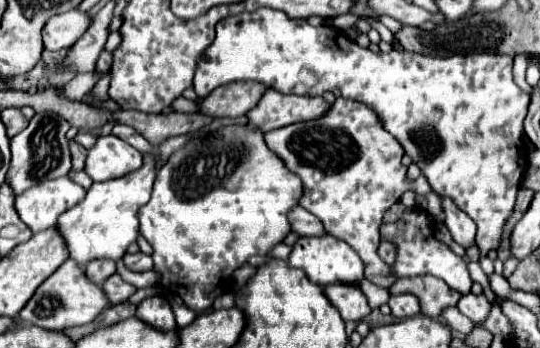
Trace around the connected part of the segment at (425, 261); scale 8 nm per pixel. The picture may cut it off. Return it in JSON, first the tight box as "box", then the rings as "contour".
{"box":[380,207,472,293],"contour":[[[416,207],[406,209],[400,221],[390,223],[390,225],[382,225],[380,233],[382,233],[384,239],[396,243],[398,255],[396,255],[396,263],[392,265],[392,269],[396,269],[398,277],[434,275],[434,277],[444,279],[452,289],[456,289],[460,293],[470,293],[472,279],[470,279],[470,273],[466,269],[464,259],[458,257],[448,245],[434,239],[434,223],[430,221],[428,213],[424,213]]]}

